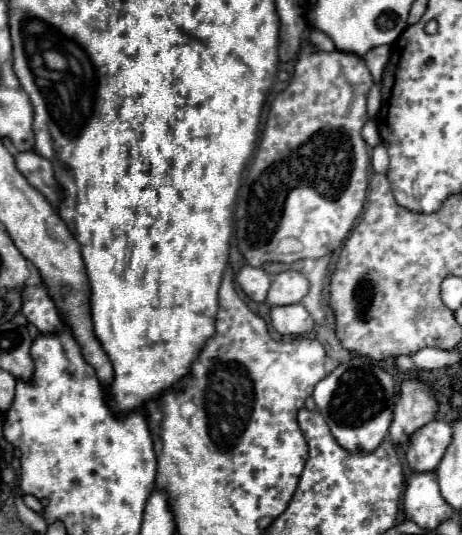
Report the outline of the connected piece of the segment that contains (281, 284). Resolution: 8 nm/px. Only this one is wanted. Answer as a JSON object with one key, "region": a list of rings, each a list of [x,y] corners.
{"region":[[[283,271],[271,283],[271,289],[267,293],[267,305],[279,307],[299,303],[307,295],[307,291],[309,281],[299,271]]]}

